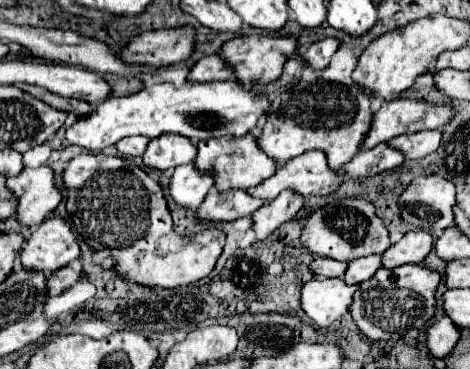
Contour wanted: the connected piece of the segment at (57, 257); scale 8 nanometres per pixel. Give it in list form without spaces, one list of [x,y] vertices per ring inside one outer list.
[[[59,217],[45,219],[21,251],[25,271],[57,271],[79,257],[77,239],[67,221]]]

